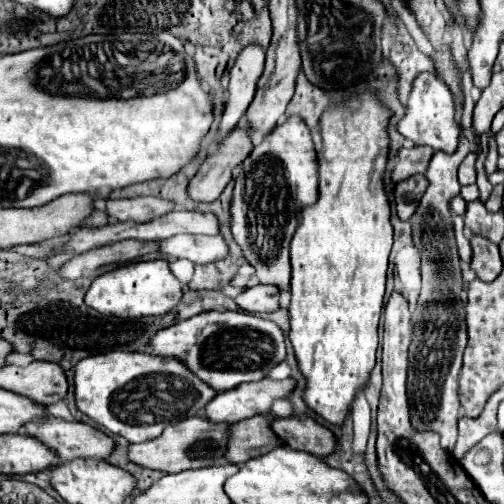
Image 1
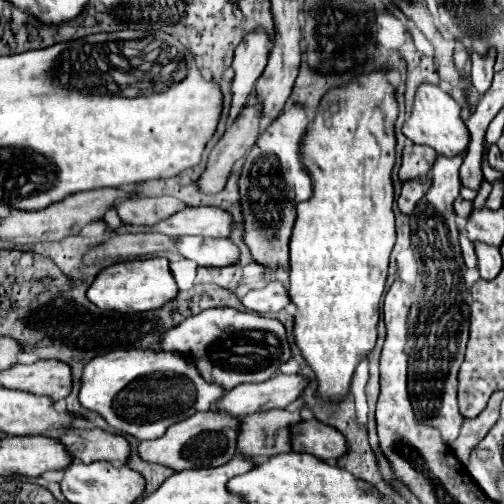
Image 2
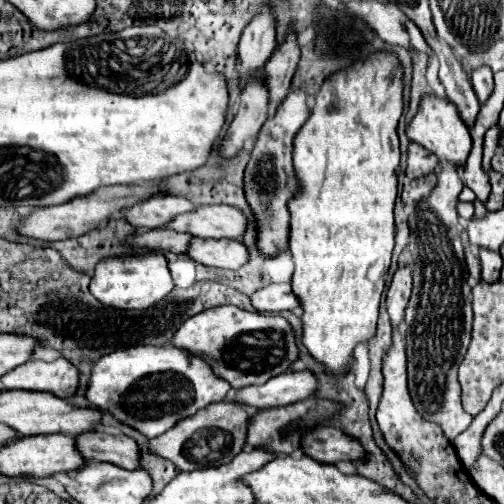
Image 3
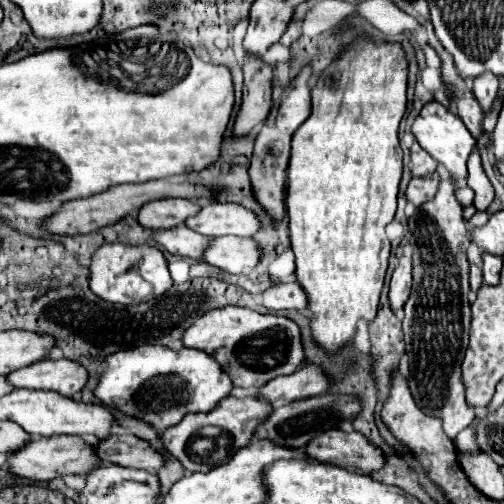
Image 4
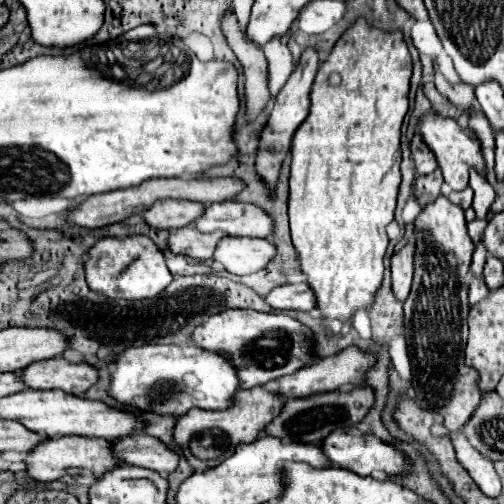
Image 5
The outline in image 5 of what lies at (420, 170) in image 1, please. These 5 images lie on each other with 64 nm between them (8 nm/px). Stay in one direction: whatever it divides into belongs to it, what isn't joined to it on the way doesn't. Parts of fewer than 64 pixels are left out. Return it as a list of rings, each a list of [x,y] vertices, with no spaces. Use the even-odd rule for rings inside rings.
[[[418,134],[412,138],[410,148],[412,148],[412,158],[414,158],[418,174],[430,174],[438,168],[434,154],[428,150],[428,146],[422,142],[422,138]]]

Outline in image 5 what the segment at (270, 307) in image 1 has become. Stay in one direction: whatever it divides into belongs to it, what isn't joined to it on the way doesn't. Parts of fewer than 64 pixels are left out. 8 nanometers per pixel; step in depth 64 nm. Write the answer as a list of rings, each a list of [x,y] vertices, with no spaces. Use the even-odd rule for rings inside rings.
[[[282,284],[276,286],[268,296],[266,302],[276,310],[302,310],[310,312],[316,308],[314,294],[308,284]]]

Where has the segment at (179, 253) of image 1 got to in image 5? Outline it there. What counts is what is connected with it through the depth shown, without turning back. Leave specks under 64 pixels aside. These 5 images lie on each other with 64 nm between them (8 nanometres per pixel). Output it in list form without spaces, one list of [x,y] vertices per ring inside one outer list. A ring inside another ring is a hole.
[[[224,236],[218,242],[212,260],[222,264],[230,274],[244,276],[262,270],[272,260],[274,252],[274,246],[264,238]]]

